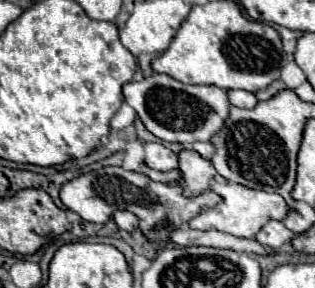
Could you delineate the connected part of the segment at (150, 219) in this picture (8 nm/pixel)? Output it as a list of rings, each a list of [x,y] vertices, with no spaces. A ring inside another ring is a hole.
[[[105,166],[105,168],[99,168],[99,170],[91,170],[91,172],[81,174],[79,178],[75,178],[71,182],[67,182],[61,188],[61,202],[69,210],[77,212],[83,220],[95,222],[95,224],[105,224],[115,210],[129,210],[139,218],[139,228],[153,242],[157,242],[157,240],[167,242],[169,232],[173,232],[175,228],[185,226],[195,214],[201,212],[201,208],[215,206],[219,200],[221,198],[217,194],[213,194],[211,190],[197,196],[197,198],[193,198],[193,200],[187,200],[181,194],[181,186],[167,186],[167,184],[161,184],[161,182],[153,182],[145,174],[127,172],[127,170],[119,168],[119,166]],[[165,218],[171,220],[173,226],[167,228],[167,230],[155,232],[153,230],[155,224],[159,224]]]

